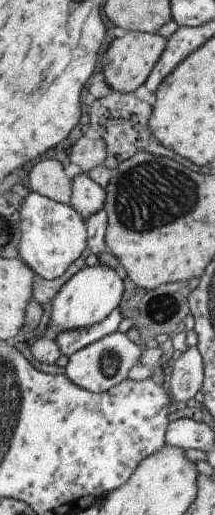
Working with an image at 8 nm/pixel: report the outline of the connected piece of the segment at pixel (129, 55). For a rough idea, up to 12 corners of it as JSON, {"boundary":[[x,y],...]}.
{"boundary":[[128,31],[102,62],[104,82],[131,96],[160,62],[168,38]]}

